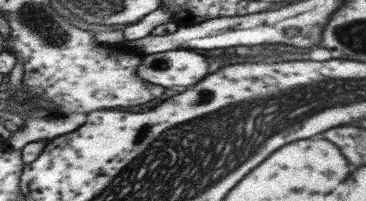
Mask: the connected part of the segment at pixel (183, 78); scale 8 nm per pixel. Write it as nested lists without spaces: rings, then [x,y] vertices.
[[[170,50],[144,56],[136,74],[144,82],[158,84],[162,88],[190,86],[206,74],[206,62],[200,54],[190,50]]]

